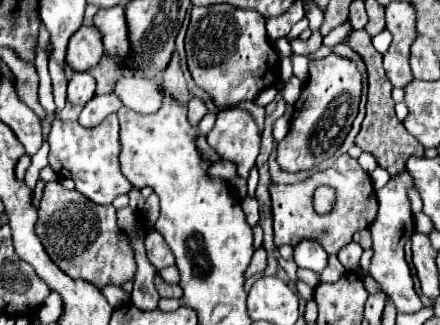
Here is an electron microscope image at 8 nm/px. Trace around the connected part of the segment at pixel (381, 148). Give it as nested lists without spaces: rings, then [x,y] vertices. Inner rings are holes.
[[[352,30],[352,34],[348,36],[346,44],[362,56],[366,70],[368,70],[368,104],[366,104],[366,118],[362,122],[362,130],[356,136],[356,146],[362,148],[364,152],[372,154],[378,162],[378,166],[382,166],[384,170],[388,170],[388,174],[394,178],[400,172],[404,172],[406,168],[406,160],[410,156],[424,156],[424,146],[406,132],[404,124],[396,118],[394,114],[394,100],[392,100],[392,84],[386,78],[386,72],[382,68],[382,54],[376,52],[376,48],[372,46],[372,38],[368,36],[366,30]]]

